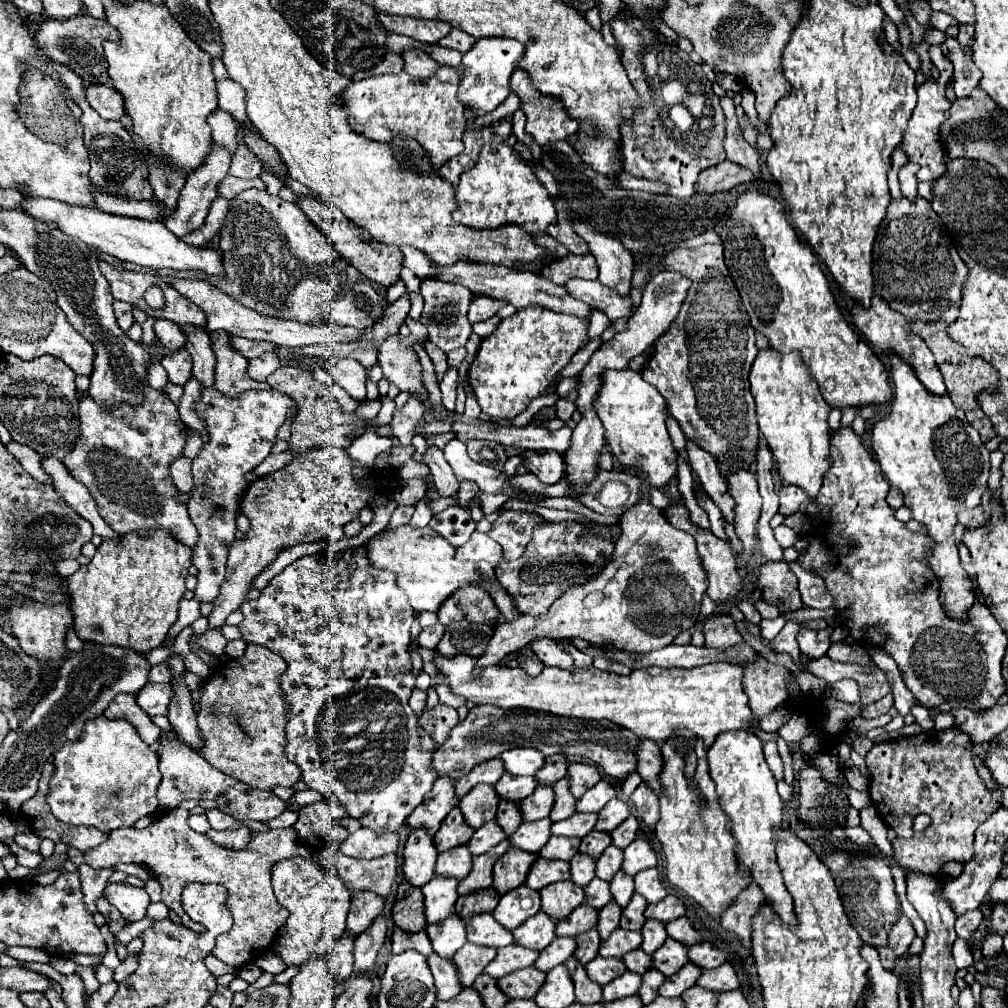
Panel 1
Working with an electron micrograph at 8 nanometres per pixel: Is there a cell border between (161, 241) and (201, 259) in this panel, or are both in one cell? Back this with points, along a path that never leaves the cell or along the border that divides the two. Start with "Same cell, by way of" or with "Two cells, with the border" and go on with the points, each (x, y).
Same cell, by way of (181, 255)

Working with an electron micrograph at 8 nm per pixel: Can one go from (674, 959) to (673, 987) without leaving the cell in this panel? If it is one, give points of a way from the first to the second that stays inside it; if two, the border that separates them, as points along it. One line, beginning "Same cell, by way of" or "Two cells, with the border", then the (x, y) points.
Two cells, with the border (665, 977), (673, 976), (674, 974), (676, 974), (676, 972), (678, 972), (678, 970), (682, 969), (682, 966), (685, 966), (689, 961)

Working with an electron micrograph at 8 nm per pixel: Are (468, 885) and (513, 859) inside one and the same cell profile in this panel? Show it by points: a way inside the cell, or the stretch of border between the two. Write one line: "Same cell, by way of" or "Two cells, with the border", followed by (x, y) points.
Two cells, with the border (492, 887), (494, 864), (498, 861), (498, 858), (502, 857), (502, 854), (506, 853), (506, 850), (509, 849), (509, 847)

